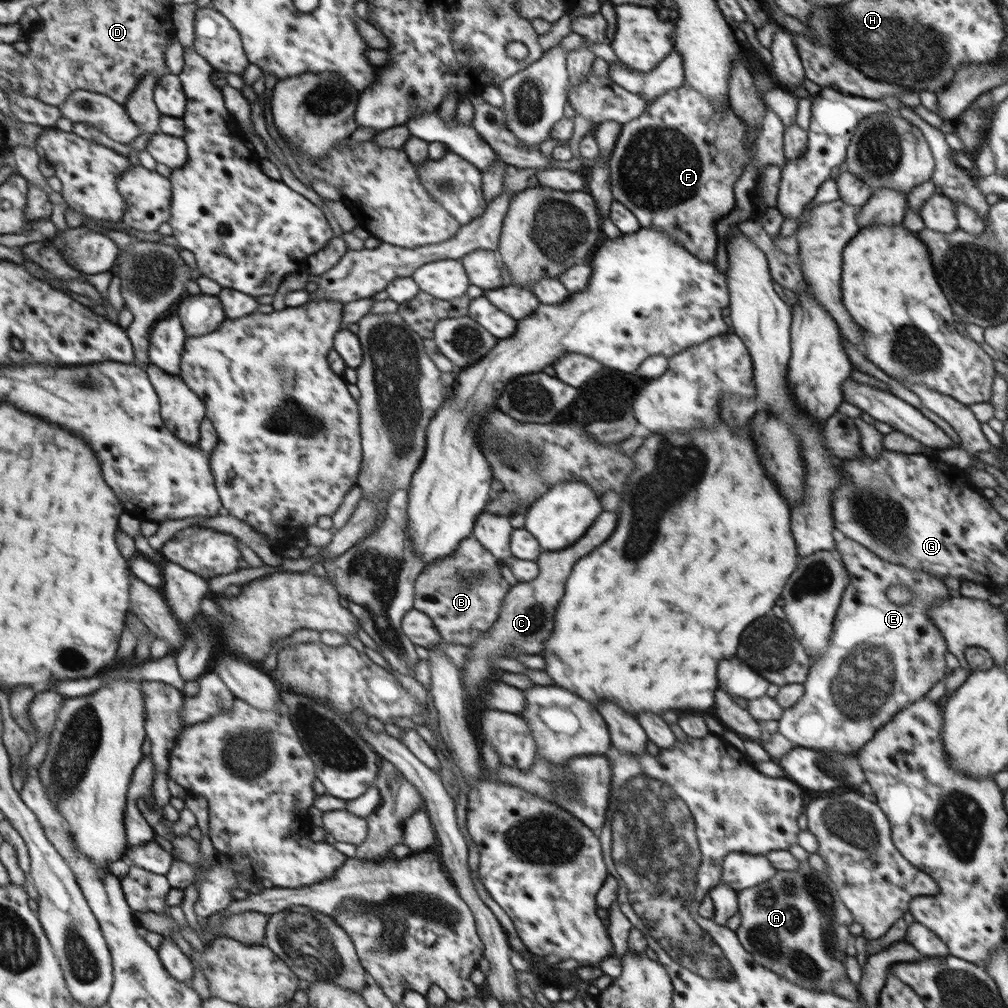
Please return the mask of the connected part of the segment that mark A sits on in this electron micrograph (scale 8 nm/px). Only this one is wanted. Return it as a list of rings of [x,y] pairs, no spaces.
[[[801,861],[800,866],[796,870],[777,870],[776,874],[772,875],[766,882],[753,886],[752,888],[745,888],[744,890],[737,892],[737,901],[739,906],[739,915],[741,918],[740,926],[735,930],[741,945],[753,956],[753,960],[758,964],[768,968],[772,972],[779,974],[786,980],[807,988],[808,990],[820,990],[820,991],[832,991],[832,985],[836,980],[846,978],[846,967],[844,966],[844,960],[846,960],[846,946],[848,946],[848,940],[850,940],[850,926],[855,922],[853,914],[846,908],[846,905],[842,902],[839,896],[836,885],[830,880],[830,877],[826,873],[817,871],[811,867],[808,861]]]

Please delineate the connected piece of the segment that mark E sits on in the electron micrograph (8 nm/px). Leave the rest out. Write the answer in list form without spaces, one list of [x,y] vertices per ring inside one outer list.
[[[838,536],[835,542],[835,549],[840,554],[840,560],[847,572],[847,586],[844,591],[840,607],[838,607],[838,613],[834,618],[832,624],[832,642],[829,640],[829,649],[825,654],[817,656],[809,670],[809,674],[806,680],[804,696],[793,704],[791,707],[785,708],[782,711],[781,717],[778,721],[778,732],[783,734],[792,744],[796,747],[804,747],[809,749],[821,750],[826,753],[837,752],[843,755],[856,756],[858,752],[874,735],[875,732],[883,727],[897,712],[906,708],[909,704],[924,698],[924,696],[933,688],[939,681],[945,679],[947,672],[947,662],[945,661],[945,654],[948,652],[944,637],[941,632],[936,629],[936,625],[932,623],[930,619],[930,606],[934,604],[935,600],[943,599],[946,597],[952,597],[959,595],[959,593],[952,592],[944,585],[943,581],[936,579],[933,575],[928,573],[918,573],[918,571],[912,571],[902,564],[892,564],[890,562],[880,559],[874,555],[870,550],[866,549],[854,540],[846,536]]]

